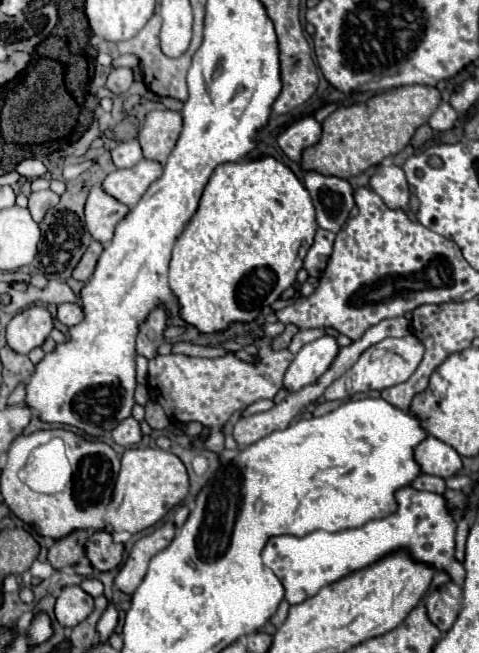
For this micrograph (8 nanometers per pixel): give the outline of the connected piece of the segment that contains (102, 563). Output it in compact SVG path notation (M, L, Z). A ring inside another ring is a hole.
M95 532L87 540L85 550L93 568L103 572L117 568L123 558L123 544L115 544L109 532Z

